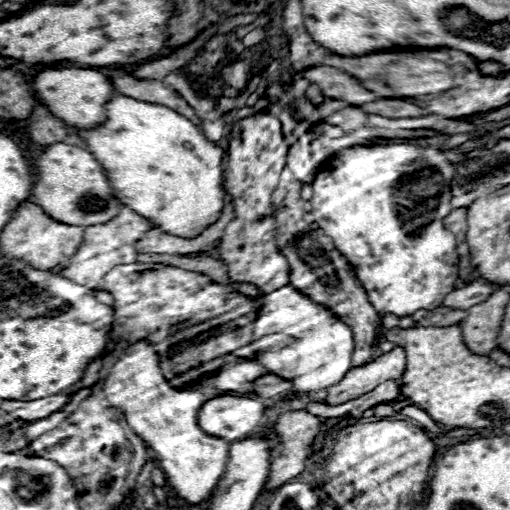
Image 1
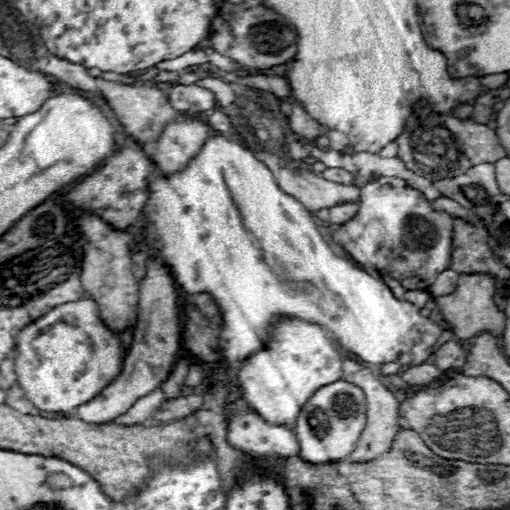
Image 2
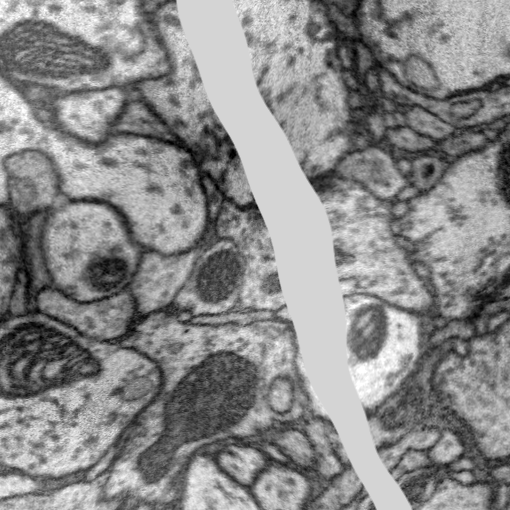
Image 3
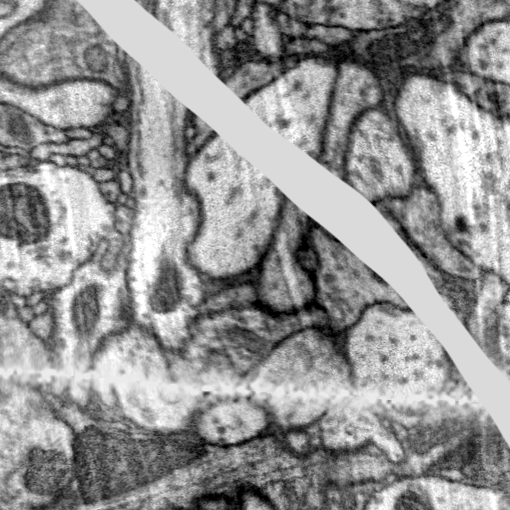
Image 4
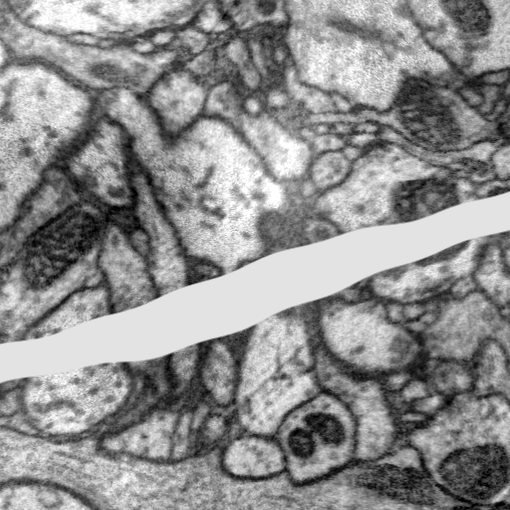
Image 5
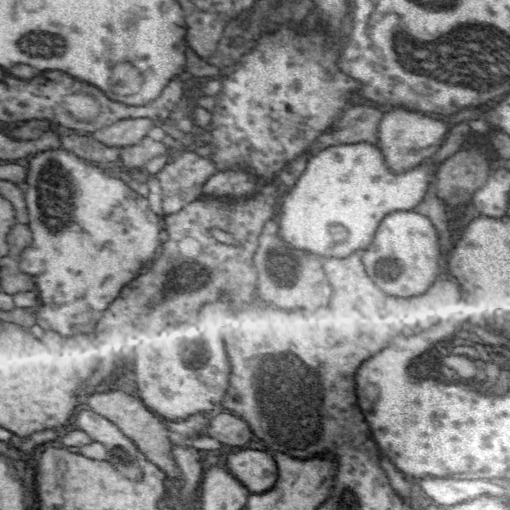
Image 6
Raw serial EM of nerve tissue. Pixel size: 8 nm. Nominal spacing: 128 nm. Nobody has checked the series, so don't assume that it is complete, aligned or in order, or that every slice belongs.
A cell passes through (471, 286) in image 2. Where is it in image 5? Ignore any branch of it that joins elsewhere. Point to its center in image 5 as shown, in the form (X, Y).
(461, 324)

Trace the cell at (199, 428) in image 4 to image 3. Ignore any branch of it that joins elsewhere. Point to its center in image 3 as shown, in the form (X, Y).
(239, 463)

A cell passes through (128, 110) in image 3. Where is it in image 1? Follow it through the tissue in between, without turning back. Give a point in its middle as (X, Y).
(152, 90)

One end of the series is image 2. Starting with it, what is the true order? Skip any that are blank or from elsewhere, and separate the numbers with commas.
2, 5, 4, 1, 6, 3

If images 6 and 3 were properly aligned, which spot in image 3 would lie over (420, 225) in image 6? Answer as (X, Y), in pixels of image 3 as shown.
(68, 215)

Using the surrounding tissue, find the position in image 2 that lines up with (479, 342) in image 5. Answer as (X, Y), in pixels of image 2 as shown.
(466, 333)

